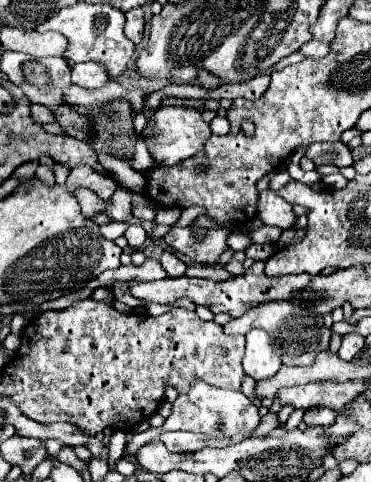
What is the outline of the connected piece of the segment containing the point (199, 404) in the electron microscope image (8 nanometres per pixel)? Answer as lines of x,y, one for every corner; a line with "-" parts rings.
195,380
189,394
181,394
173,402
173,412
161,427
151,427
147,431
133,436
127,444
128,454
135,454
141,446
157,437
161,431
187,431
209,434
211,438
219,436
235,436
235,434
251,434
259,424
259,408
243,394
233,390
223,390
205,384
203,380

